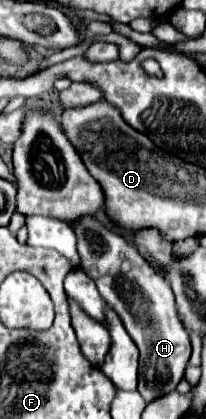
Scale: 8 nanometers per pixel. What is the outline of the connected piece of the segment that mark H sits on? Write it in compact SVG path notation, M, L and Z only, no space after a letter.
M96 216L74 220L72 230L78 240L78 254L84 272L96 282L104 300L120 316L126 332L140 350L138 392L146 402L176 390L190 358L190 338L176 312L170 284L140 256L140 252L120 234L106 228Z

